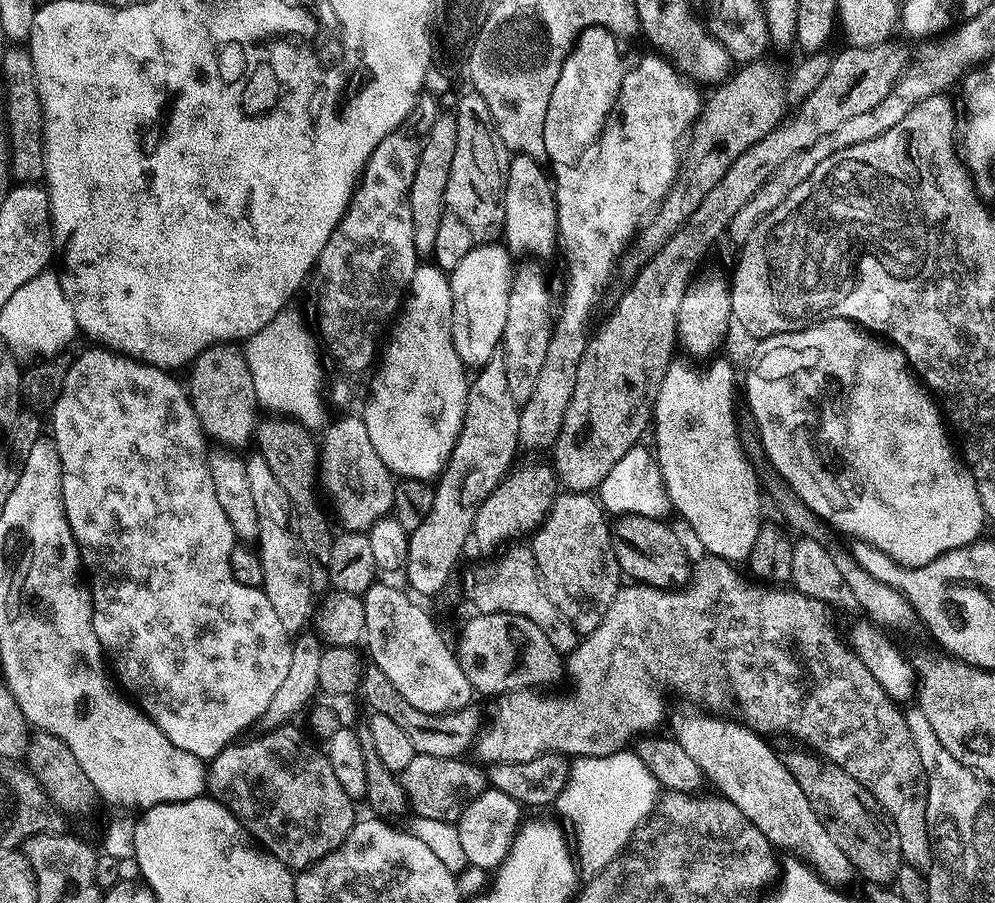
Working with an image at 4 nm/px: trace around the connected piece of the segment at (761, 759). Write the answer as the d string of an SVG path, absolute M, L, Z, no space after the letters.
M699 714L688 720L677 732L674 739L680 743L682 750L690 754L701 773L716 783L715 791L730 801L777 849L785 848L793 852L793 857L807 864L820 879L833 886L848 886L852 879L857 879L856 867L842 854L838 842L826 834L826 826L818 818L814 806L802 794L802 786L790 774L783 759L771 748L765 737L751 732L744 724L735 720L719 718L711 714Z

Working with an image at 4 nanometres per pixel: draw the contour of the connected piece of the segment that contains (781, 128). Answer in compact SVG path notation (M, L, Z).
M893 42L875 44L865 48L841 47L840 53L835 53L830 62L830 70L826 70L826 78L818 82L814 94L806 98L806 102L800 104L796 114L781 122L766 138L754 142L742 155L722 174L722 182L702 198L702 206L690 214L690 218L684 225L668 239L659 250L643 261L640 273L632 280L632 285L620 296L616 309L608 318L608 322L589 339L586 350L582 354L582 362L578 362L578 379L574 381L574 394L566 408L563 418L562 430L559 438L552 447L553 471L556 473L559 485L569 492L593 493L599 489L603 480L610 474L610 470L616 466L634 445L637 445L647 426L651 425L655 415L655 401L658 398L658 390L666 378L666 370L674 362L672 351L677 351L678 341L676 338L676 319L678 318L678 306L686 294L690 281L693 279L692 271L700 264L700 259L708 252L708 247L721 235L728 231L728 224L750 202L752 195L767 182L786 162L786 158L794 158L802 150L814 146L818 138L826 138L837 126L843 126L850 118L857 114L866 114L866 110L874 110L886 94L898 82L900 75L910 63L909 53L904 53Z

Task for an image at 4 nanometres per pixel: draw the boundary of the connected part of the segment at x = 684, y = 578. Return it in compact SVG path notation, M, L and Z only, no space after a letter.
M617 515L611 525L612 542L620 570L625 577L649 584L652 588L684 587L690 579L690 563L684 553L684 544L663 519L635 515Z

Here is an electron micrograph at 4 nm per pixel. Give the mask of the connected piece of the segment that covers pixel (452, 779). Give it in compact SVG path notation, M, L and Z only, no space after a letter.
M417 754L410 766L406 766L406 770L398 776L408 799L408 808L422 818L438 818L453 822L459 820L464 807L484 793L486 787L485 769L479 763L467 764L466 761L467 759L454 756L434 758Z

